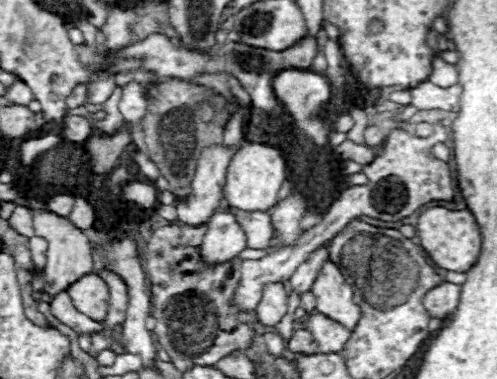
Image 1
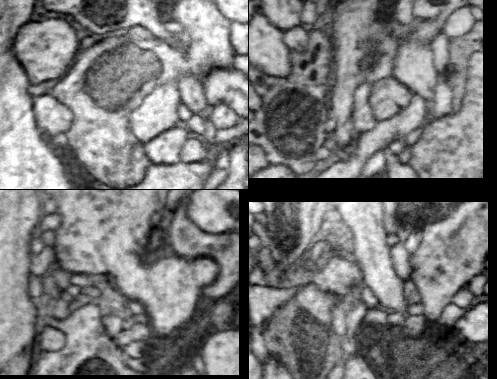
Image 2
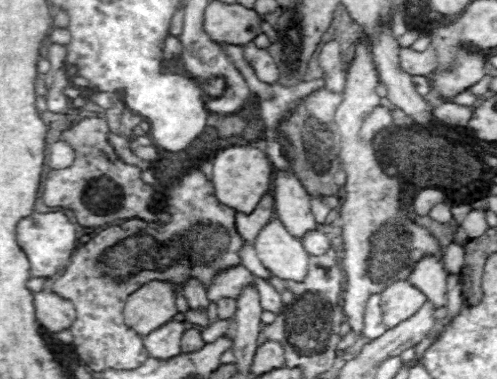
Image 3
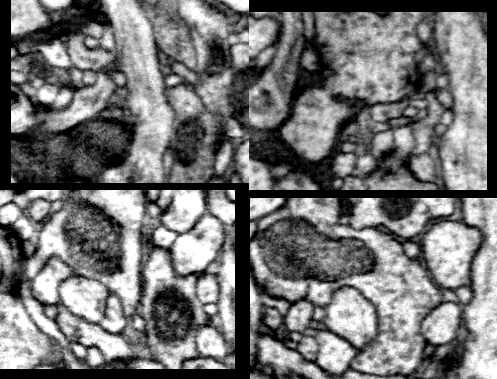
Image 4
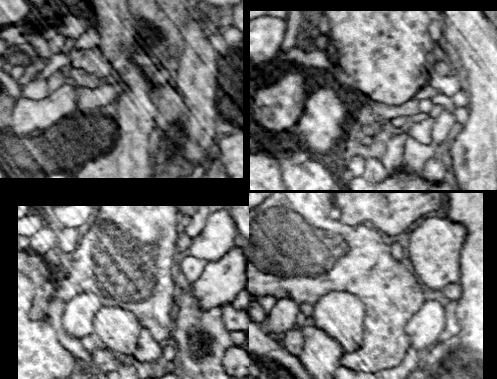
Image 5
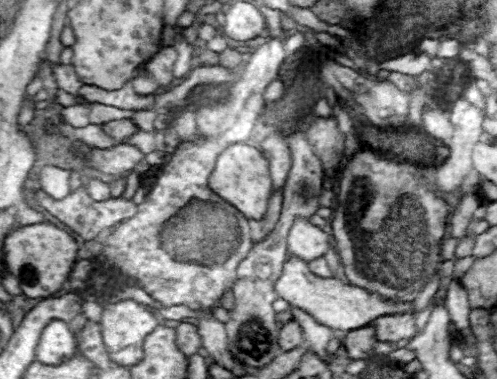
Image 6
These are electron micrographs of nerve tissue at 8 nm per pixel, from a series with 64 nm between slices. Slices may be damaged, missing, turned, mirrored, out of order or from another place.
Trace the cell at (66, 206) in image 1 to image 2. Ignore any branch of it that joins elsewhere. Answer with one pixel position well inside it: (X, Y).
(424, 7)

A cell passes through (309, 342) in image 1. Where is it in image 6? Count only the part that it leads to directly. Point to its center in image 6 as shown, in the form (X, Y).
(189, 341)

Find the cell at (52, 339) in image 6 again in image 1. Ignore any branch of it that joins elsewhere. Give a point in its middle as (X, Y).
(442, 300)

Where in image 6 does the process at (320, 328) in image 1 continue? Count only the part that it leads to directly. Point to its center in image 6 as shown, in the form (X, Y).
(162, 375)

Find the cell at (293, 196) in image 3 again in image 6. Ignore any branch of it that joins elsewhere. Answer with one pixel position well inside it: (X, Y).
(307, 241)

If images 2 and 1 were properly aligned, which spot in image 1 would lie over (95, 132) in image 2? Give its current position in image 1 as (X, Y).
(400, 323)

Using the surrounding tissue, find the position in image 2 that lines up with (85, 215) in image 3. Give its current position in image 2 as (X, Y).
(84, 24)

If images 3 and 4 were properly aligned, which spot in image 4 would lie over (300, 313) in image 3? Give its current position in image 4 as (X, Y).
(182, 303)

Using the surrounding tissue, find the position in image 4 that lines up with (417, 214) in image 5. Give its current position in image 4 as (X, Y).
(432, 219)

